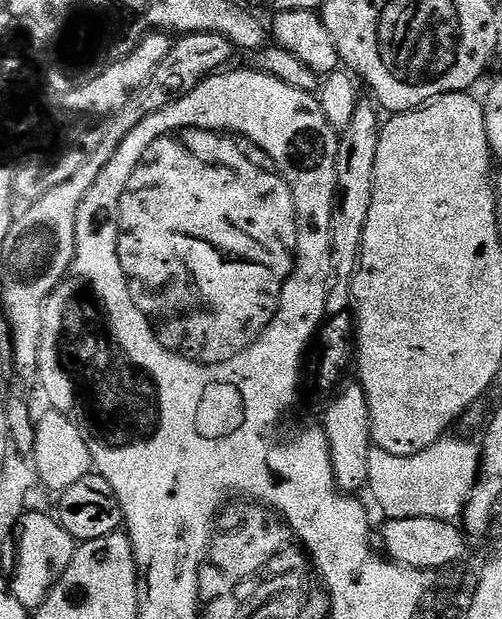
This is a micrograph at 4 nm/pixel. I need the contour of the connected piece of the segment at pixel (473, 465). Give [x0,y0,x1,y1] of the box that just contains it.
[367,436,481,522]

